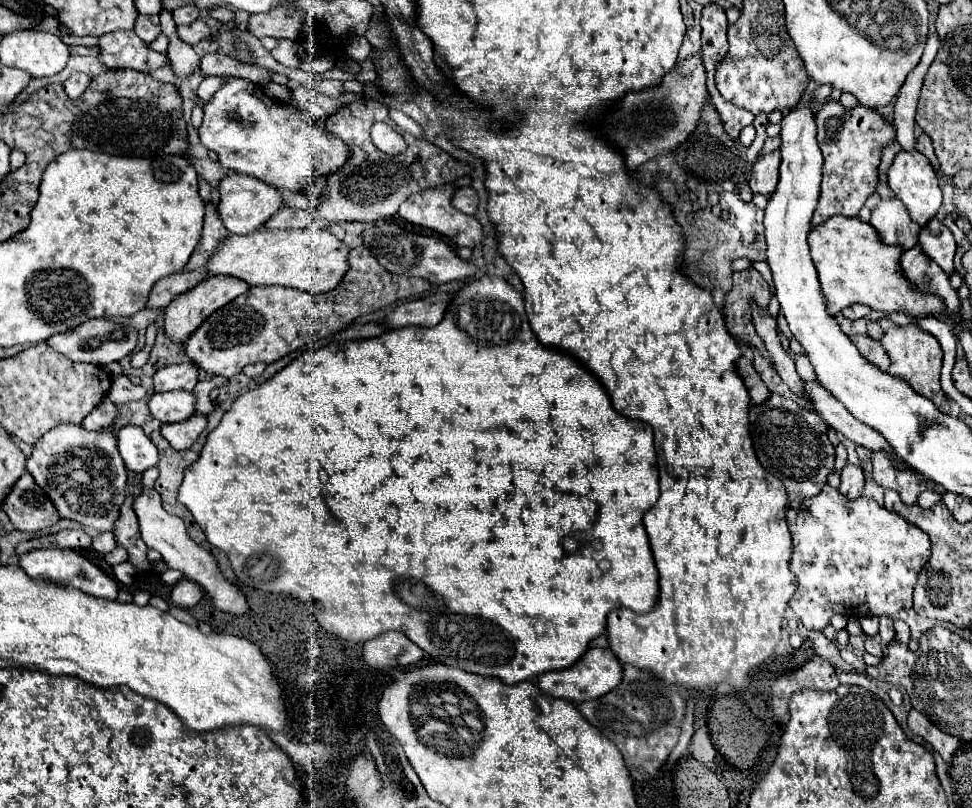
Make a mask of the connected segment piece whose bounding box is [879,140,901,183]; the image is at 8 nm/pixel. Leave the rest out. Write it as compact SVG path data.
M894 141L883 149L883 153L881 156L881 163L879 166L879 179L887 183L887 171L890 165L893 162L895 155L901 150L901 146L899 145L898 141Z

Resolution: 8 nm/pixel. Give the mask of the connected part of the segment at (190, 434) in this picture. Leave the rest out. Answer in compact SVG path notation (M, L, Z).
M191 415L185 421L179 423L165 423L161 425L161 435L169 441L169 445L177 451L189 449L195 439L199 437L199 433L207 427L207 417L205 415Z

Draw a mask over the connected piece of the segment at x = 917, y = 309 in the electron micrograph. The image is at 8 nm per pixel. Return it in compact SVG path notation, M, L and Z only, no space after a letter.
M835 215L825 223L811 227L809 247L811 247L813 265L819 273L823 293L829 303L829 311L833 315L837 315L843 307L849 307L853 303L863 303L875 311L885 311L885 313L903 311L909 313L911 317L929 317L929 315L945 313L949 319L953 319L941 297L921 295L909 289L899 269L899 257L903 249L883 245L877 237L877 231L869 223L863 223L857 217Z

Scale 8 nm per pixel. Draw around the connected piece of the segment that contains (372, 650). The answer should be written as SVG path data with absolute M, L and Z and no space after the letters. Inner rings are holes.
M399 631L383 633L363 645L363 661L373 669L407 667L419 663L423 657L425 653Z

